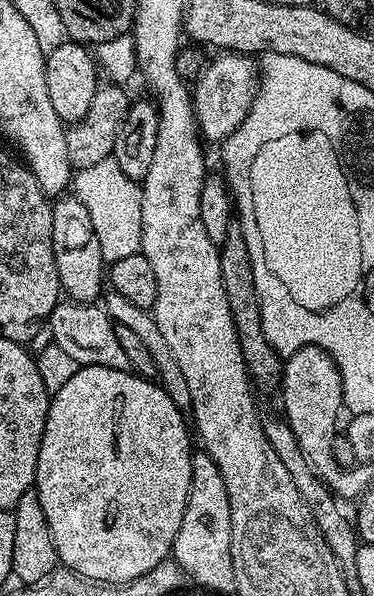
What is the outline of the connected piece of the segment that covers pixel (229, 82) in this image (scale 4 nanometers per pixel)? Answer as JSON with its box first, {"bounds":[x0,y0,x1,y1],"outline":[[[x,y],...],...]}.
{"bounds":[191,52,258,143],"outline":[[[220,52],[217,58],[207,63],[191,87],[192,107],[200,133],[209,143],[223,143],[242,124],[248,115],[258,89],[258,66],[249,55],[235,52]]]}

